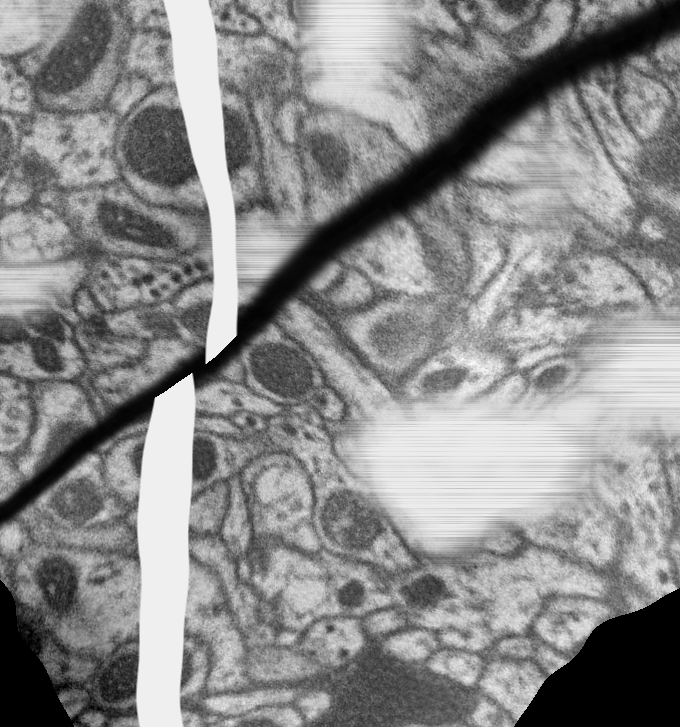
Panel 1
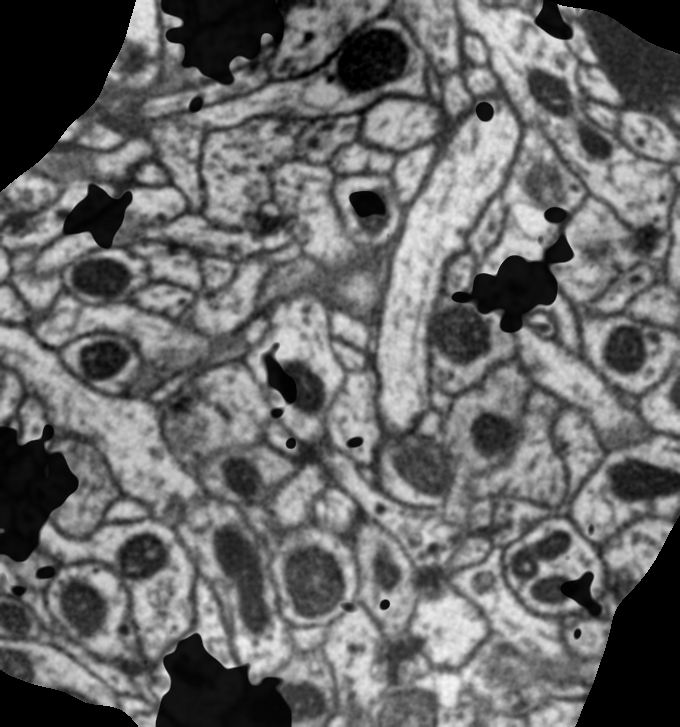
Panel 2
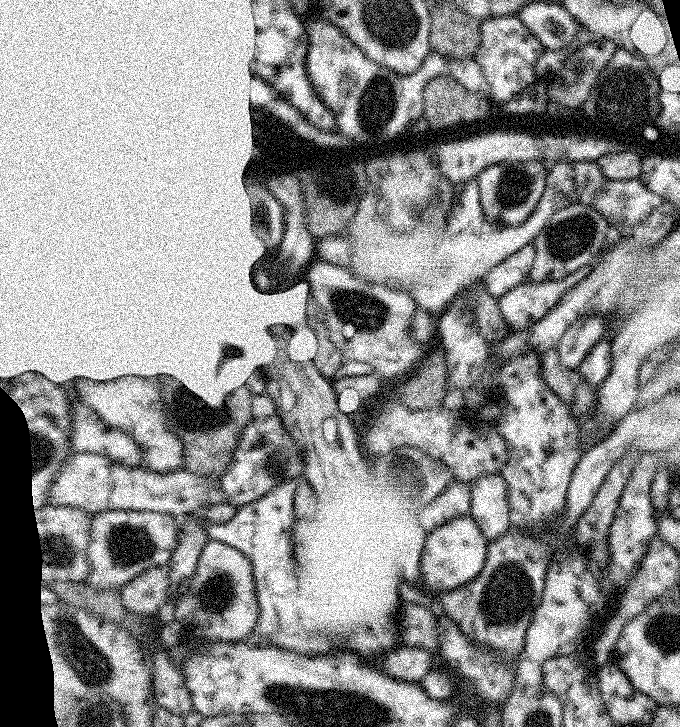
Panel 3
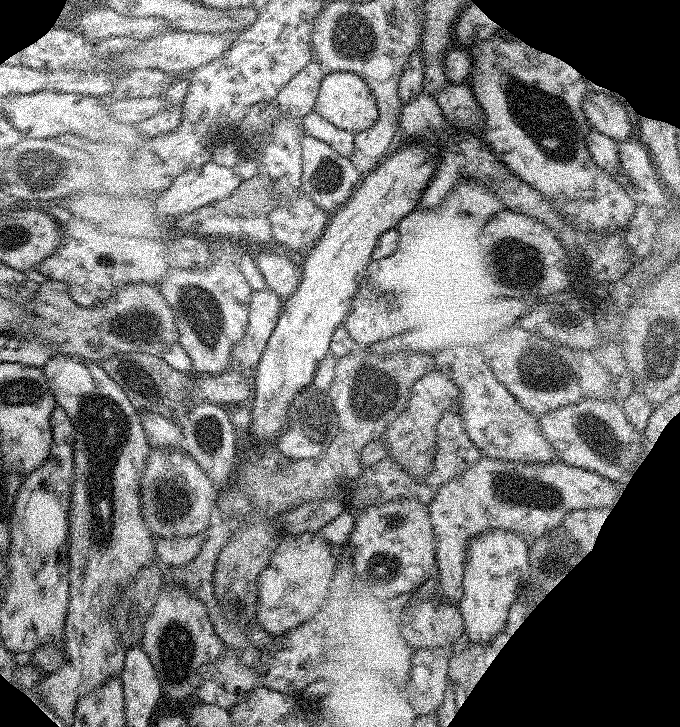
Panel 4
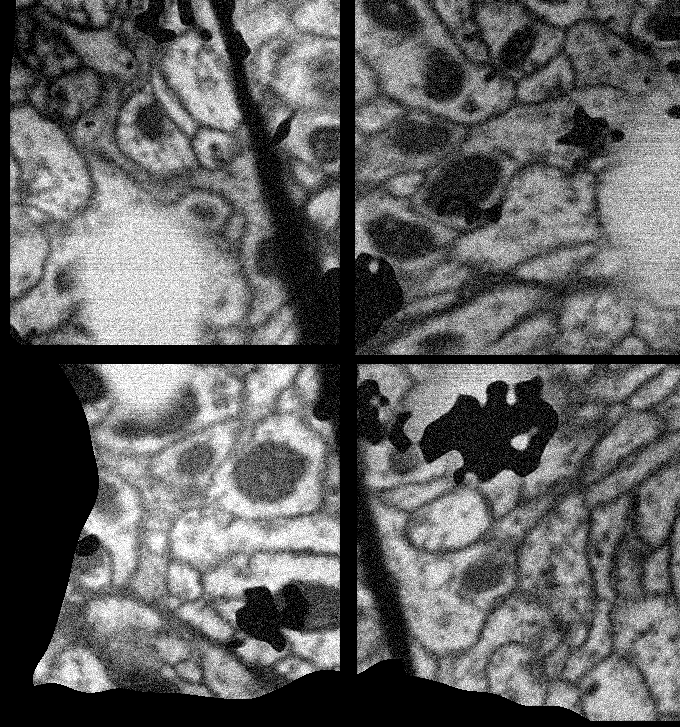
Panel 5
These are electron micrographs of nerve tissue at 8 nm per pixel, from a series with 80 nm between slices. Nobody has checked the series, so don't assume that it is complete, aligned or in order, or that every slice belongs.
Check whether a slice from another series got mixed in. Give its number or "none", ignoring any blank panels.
none

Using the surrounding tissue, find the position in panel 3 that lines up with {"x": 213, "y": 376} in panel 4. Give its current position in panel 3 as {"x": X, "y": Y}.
{"x": 305, "y": 267}

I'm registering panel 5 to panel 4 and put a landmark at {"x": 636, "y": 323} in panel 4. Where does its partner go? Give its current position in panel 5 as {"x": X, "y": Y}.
{"x": 135, "y": 502}

